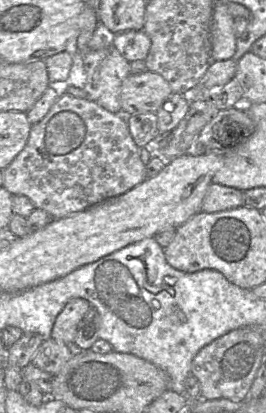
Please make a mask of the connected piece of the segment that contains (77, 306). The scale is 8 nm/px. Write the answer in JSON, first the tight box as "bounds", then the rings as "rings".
{"bounds":[51,298,91,344],"rings":[[[84,298],[70,299],[56,318],[51,338],[64,344],[74,342],[78,325],[90,307],[91,304]]]}

